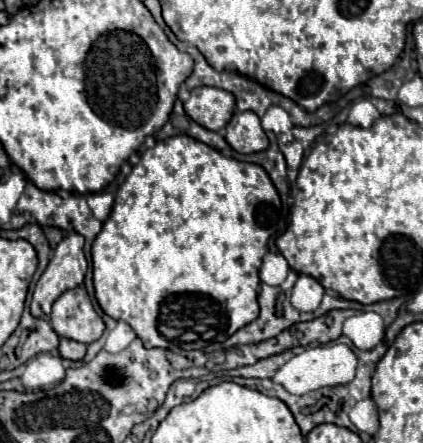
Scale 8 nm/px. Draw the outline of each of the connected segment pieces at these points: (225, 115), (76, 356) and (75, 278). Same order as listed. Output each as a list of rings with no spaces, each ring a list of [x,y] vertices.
[[[195,87],[183,103],[185,113],[209,131],[221,131],[233,115],[235,97],[217,87]]]
[[[61,339],[59,345],[59,353],[63,359],[71,359],[71,361],[81,361],[87,353],[87,345],[73,341],[73,339]]]
[[[77,233],[67,235],[55,249],[45,273],[37,281],[31,315],[39,319],[49,319],[53,303],[69,289],[83,285],[87,271],[87,259],[83,253],[83,237]]]

